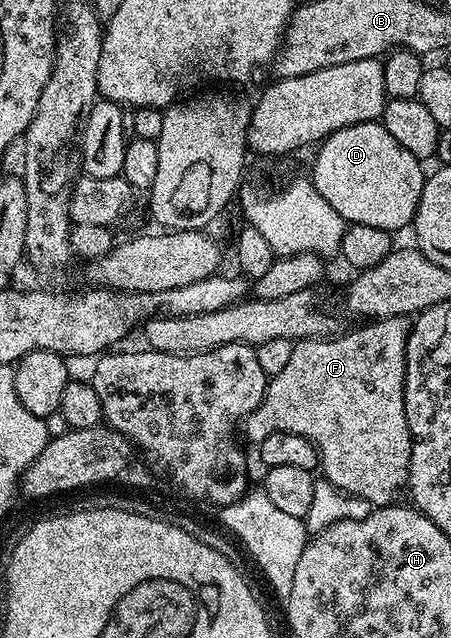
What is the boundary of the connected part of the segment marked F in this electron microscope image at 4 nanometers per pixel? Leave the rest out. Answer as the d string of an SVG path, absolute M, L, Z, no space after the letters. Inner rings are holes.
M386 317L361 325L364 325L361 329L356 329L353 333L346 334L345 337L336 337L337 335L329 336L327 339L310 337L295 342L290 351L290 359L286 362L285 369L278 371L278 375L270 378L262 403L249 417L244 418L242 433L245 433L252 440L252 443L258 443L262 439L266 439L266 435L274 435L275 433L293 433L294 435L302 435L306 439L310 439L310 443L316 445L316 450L320 456L318 469L319 472L324 472L321 473L323 480L329 481L331 485L338 487L344 493L366 499L373 507L383 507L393 504L399 498L396 496L402 493L402 490L408 484L412 440L410 439L410 427L406 423L404 376L406 375L406 343L412 330L412 321L406 317Z

